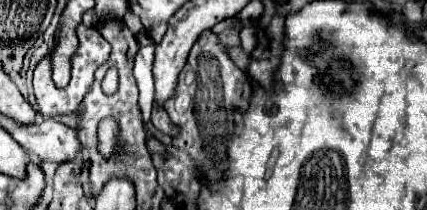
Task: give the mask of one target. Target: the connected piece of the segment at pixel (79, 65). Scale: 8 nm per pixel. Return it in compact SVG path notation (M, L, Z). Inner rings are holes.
M79 24L75 34L79 38L79 46L77 46L75 54L71 56L71 80L65 88L59 88L53 82L53 52L57 48L57 40L55 40L53 48L37 62L37 66L33 70L33 90L37 96L37 108L39 108L39 114L45 118L55 118L61 114L73 114L79 108L79 104L83 102L83 98L87 96L87 92L93 88L97 68L109 59L111 46L101 36L101 32L97 28L87 28L87 26Z

